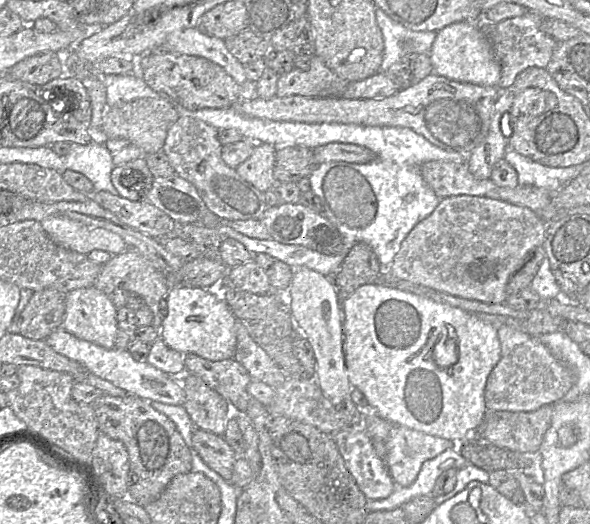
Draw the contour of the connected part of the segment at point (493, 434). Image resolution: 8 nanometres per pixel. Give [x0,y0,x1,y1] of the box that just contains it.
[477,404,554,453]

